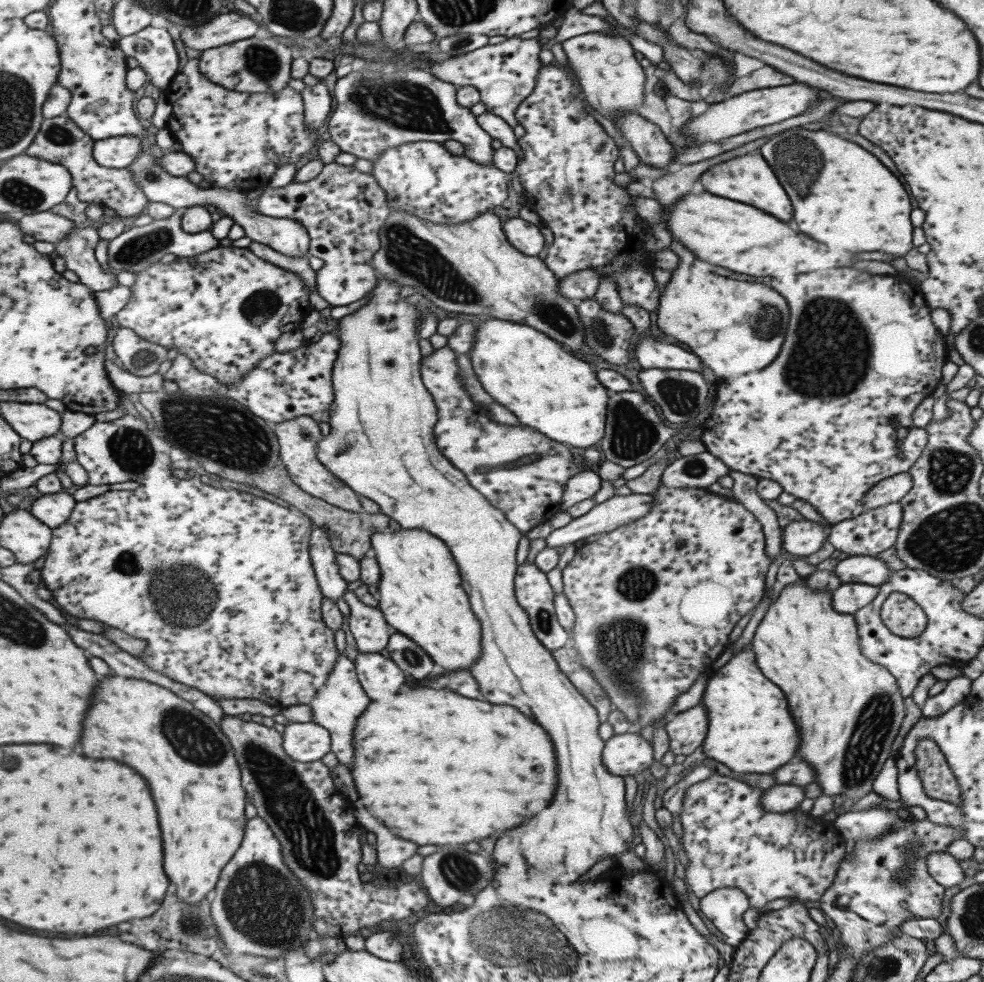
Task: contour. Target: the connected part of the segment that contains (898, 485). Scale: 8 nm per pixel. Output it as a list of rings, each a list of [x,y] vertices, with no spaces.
[[[907,472],[890,476],[873,484],[862,499],[864,511],[876,508],[877,506],[898,502],[907,494],[911,484],[911,477],[909,477]]]

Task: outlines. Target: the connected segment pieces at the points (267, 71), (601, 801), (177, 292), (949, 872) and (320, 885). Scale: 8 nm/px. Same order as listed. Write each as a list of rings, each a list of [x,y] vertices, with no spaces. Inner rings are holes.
[[[251,36],[201,51],[197,58],[197,68],[203,77],[225,89],[237,92],[271,93],[287,87],[292,60],[289,47],[271,39]]]
[[[378,277],[377,284],[373,286],[369,296],[369,301],[364,305],[360,306],[357,310],[351,314],[345,315],[339,320],[333,321],[331,329],[334,330],[335,335],[339,337],[339,350],[337,356],[335,356],[335,363],[333,369],[330,370],[330,382],[332,383],[333,390],[333,401],[329,404],[329,434],[321,438],[317,443],[316,447],[316,458],[317,460],[329,470],[329,472],[335,475],[335,478],[341,479],[347,487],[349,487],[355,494],[363,496],[368,500],[373,500],[378,505],[379,511],[385,516],[392,518],[399,524],[401,529],[423,529],[429,534],[441,539],[447,550],[451,553],[453,561],[458,568],[458,573],[461,579],[461,586],[467,593],[468,601],[470,604],[471,612],[475,614],[475,618],[479,620],[479,626],[481,626],[481,637],[480,637],[480,649],[479,657],[475,660],[475,663],[471,664],[471,676],[475,678],[475,684],[477,684],[477,690],[479,694],[483,696],[483,700],[491,702],[491,704],[509,704],[517,711],[523,713],[527,718],[535,721],[543,730],[547,731],[547,735],[551,737],[551,743],[553,743],[553,749],[555,749],[555,763],[557,763],[557,790],[555,790],[555,798],[553,802],[549,804],[549,808],[543,808],[541,812],[537,812],[537,816],[533,816],[531,820],[523,820],[523,823],[519,824],[519,832],[525,832],[523,840],[517,840],[517,842],[523,842],[521,844],[521,850],[517,850],[515,856],[519,854],[527,854],[531,850],[531,860],[535,860],[535,848],[539,850],[539,864],[545,864],[547,860],[551,860],[551,864],[557,864],[553,866],[553,872],[555,876],[569,876],[575,868],[575,873],[583,873],[589,870],[599,860],[611,860],[613,866],[617,863],[619,854],[623,854],[625,850],[632,849],[636,838],[633,837],[633,826],[629,822],[630,813],[625,809],[625,793],[623,787],[623,777],[611,775],[601,760],[601,750],[603,750],[604,740],[597,735],[597,728],[599,721],[597,718],[597,711],[591,704],[588,703],[577,689],[569,682],[569,679],[563,674],[550,651],[545,649],[539,640],[535,639],[533,631],[528,621],[527,613],[517,604],[514,595],[514,578],[517,564],[515,563],[515,548],[517,548],[517,542],[523,534],[517,530],[509,521],[503,512],[500,512],[497,508],[494,508],[489,502],[477,492],[465,478],[465,475],[457,468],[453,467],[452,464],[437,450],[434,444],[434,435],[432,429],[434,428],[435,421],[437,421],[437,413],[432,402],[431,396],[422,384],[420,380],[419,364],[421,360],[421,354],[419,353],[419,346],[417,346],[420,312],[407,302],[404,298],[401,298],[398,294],[401,286],[397,282],[389,282],[385,278]]]
[[[219,244],[203,254],[189,257],[176,257],[175,260],[168,264],[163,264],[159,261],[153,262],[141,272],[133,272],[134,283],[129,286],[131,289],[131,298],[129,302],[115,314],[117,324],[119,327],[130,328],[138,337],[141,337],[151,343],[155,343],[170,350],[175,348],[176,354],[183,354],[191,359],[194,368],[213,376],[220,384],[234,384],[238,382],[239,378],[244,377],[245,372],[250,372],[251,369],[256,368],[256,365],[261,362],[261,359],[273,353],[273,342],[283,332],[291,331],[299,328],[303,318],[313,311],[313,307],[307,301],[307,288],[303,284],[301,278],[297,277],[295,273],[279,268],[274,264],[261,260],[258,256],[251,253],[247,247],[238,248],[233,246],[220,246]]]
[[[933,852],[926,857],[927,873],[944,889],[953,888],[963,882],[965,872],[958,860],[948,853]]]
[[[223,714],[219,728],[227,737],[233,756],[239,765],[240,781],[246,798],[255,807],[255,814],[261,818],[279,841],[283,863],[294,876],[299,876],[301,884],[308,889],[314,909],[313,929],[319,936],[343,941],[347,936],[358,934],[361,928],[373,928],[383,921],[407,918],[425,907],[428,896],[422,886],[405,882],[399,886],[373,886],[361,883],[357,865],[360,863],[359,824],[351,822],[351,806],[333,788],[329,771],[320,760],[300,763],[291,760],[282,747],[281,735],[273,729],[253,721],[243,721],[237,716]]]

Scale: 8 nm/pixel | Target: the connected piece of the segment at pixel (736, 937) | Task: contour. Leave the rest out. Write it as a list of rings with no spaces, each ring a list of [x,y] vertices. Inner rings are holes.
[[[717,888],[699,898],[699,911],[713,923],[733,949],[747,936],[742,915],[750,908],[739,888]]]

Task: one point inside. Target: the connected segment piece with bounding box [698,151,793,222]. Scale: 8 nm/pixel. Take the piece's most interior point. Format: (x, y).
(748, 179)

